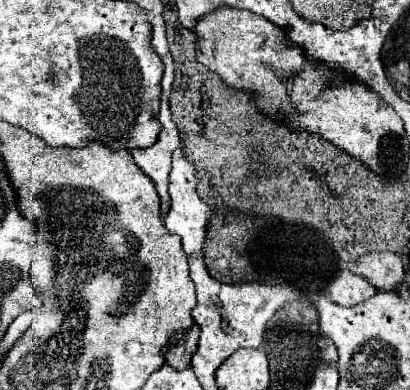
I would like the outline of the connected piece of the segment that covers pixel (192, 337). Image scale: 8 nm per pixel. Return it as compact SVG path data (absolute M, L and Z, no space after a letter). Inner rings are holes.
M191 326L187 332L175 332L173 334L173 344L165 348L165 362L175 366L177 370L183 370L189 366L193 352L197 350L197 340L199 340L199 326Z

